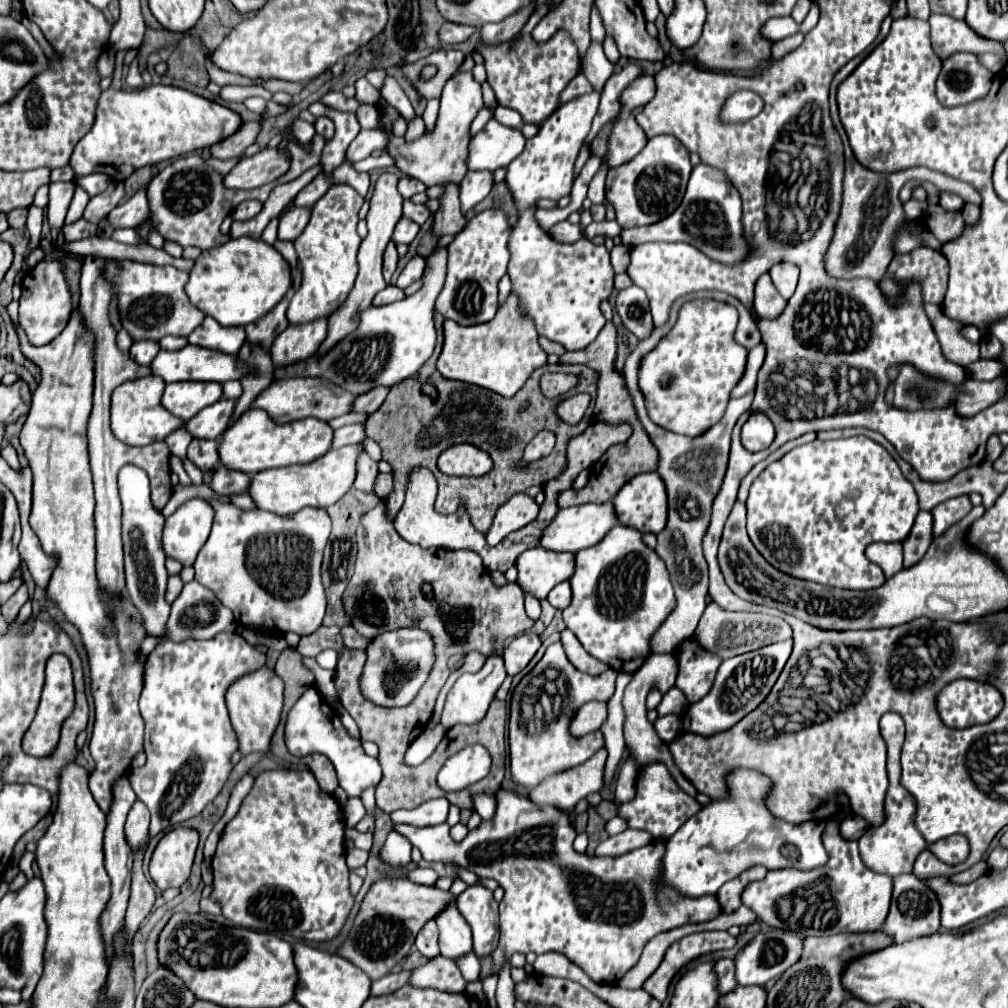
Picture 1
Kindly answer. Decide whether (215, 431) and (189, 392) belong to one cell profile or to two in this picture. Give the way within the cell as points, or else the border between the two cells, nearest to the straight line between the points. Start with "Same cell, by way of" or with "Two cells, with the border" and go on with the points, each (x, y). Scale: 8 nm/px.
Two cells, with the border (184, 422), (192, 419), (205, 407), (210, 407), (213, 403), (217, 403), (217, 401), (223, 398)

